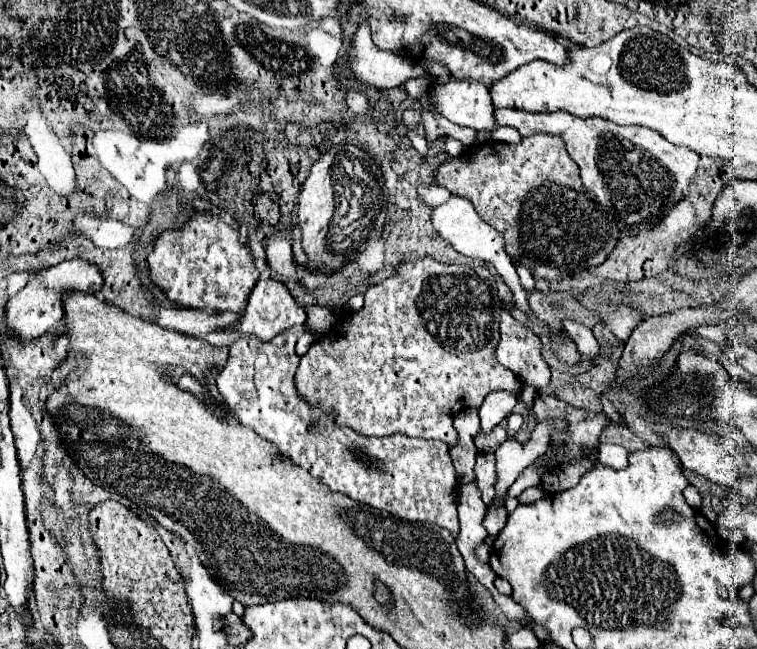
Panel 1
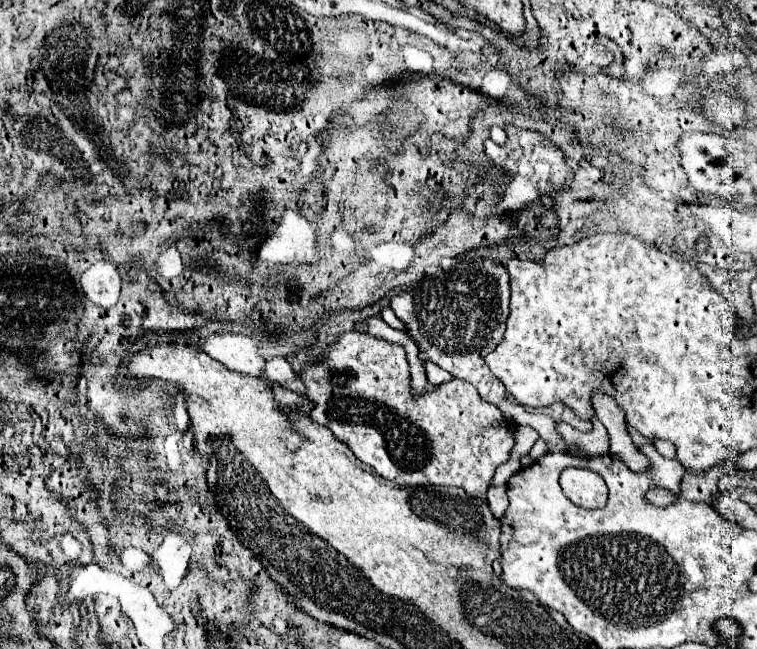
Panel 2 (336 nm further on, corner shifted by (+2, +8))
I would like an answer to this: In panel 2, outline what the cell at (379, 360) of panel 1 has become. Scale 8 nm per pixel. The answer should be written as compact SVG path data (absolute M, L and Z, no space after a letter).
M479 261L477 267L471 265L465 275L457 273L457 269L459 267L445 271L443 275L423 279L421 283L415 283L411 291L405 291L391 299L391 309L409 327L409 333L419 347L419 359L431 359L451 375L467 375L463 379L471 381L483 399L501 407L503 415L507 415L511 423L533 427L541 439L549 443L549 451L565 451L563 439L559 439L559 433L555 431L555 421L539 413L535 417L523 407L511 403L505 397L503 383L491 373L485 363L485 355L497 347L505 333L505 321L509 315L507 269L503 265L495 265L495 261Z

